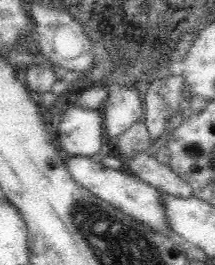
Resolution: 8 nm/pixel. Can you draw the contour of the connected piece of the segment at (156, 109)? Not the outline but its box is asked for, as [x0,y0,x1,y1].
[145,75,186,143]

